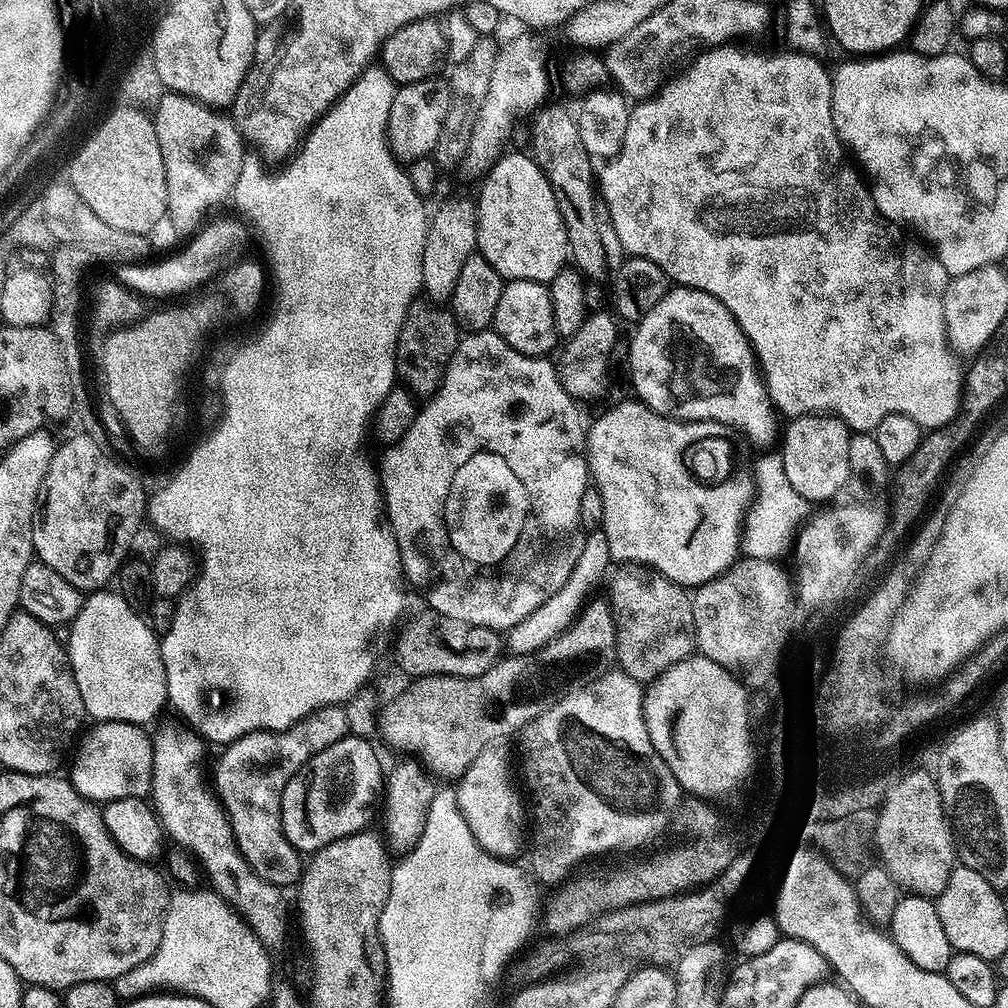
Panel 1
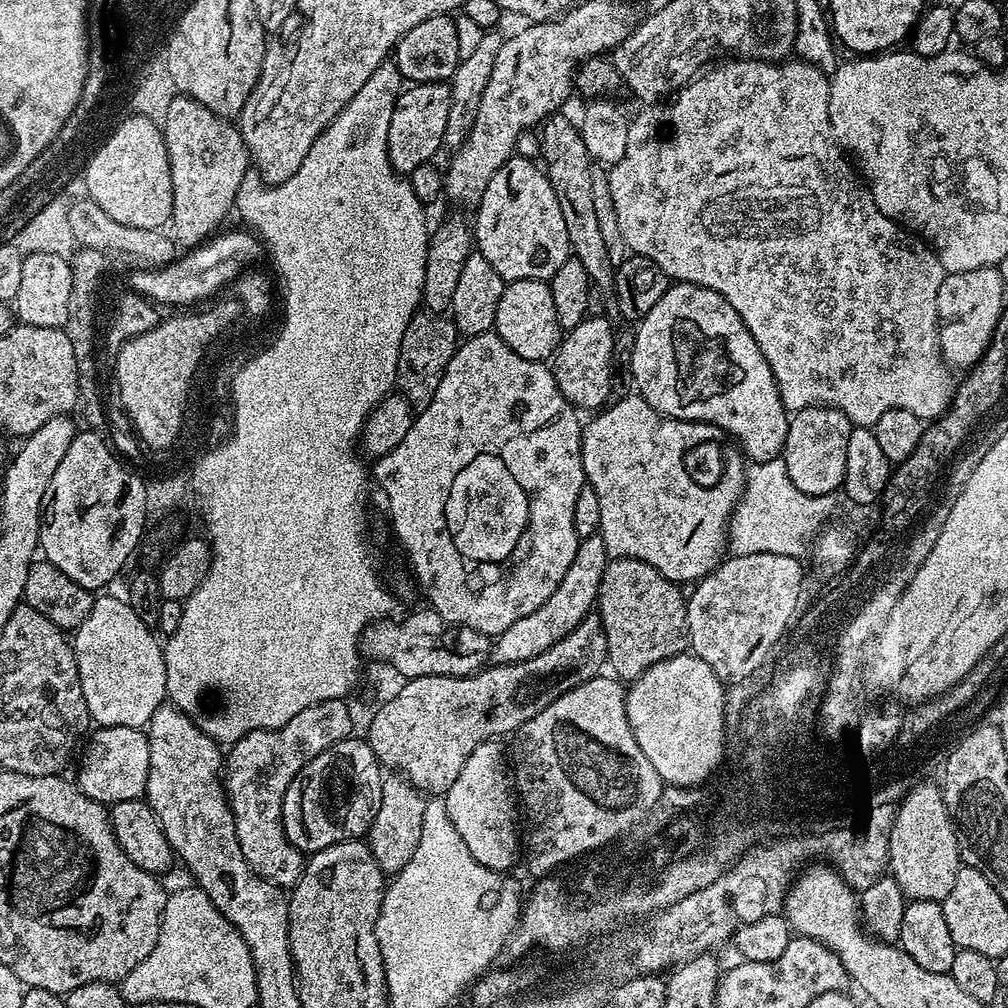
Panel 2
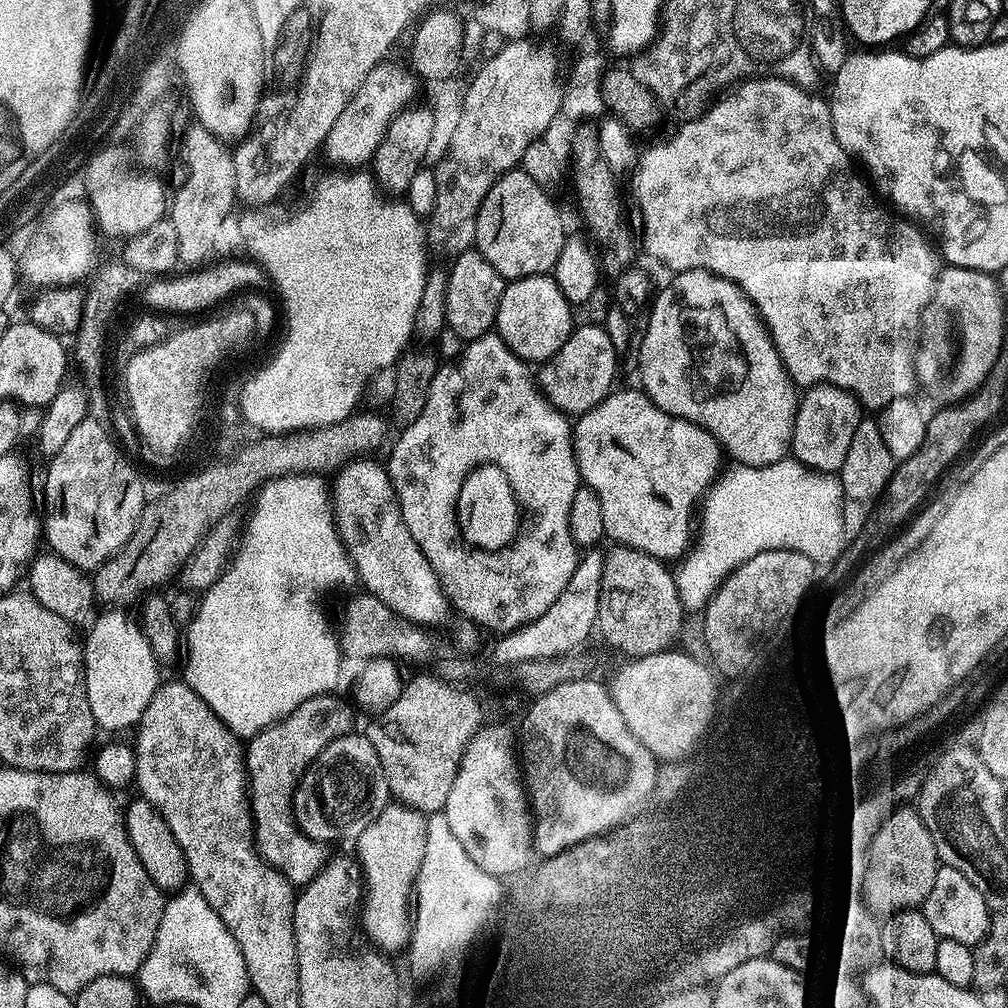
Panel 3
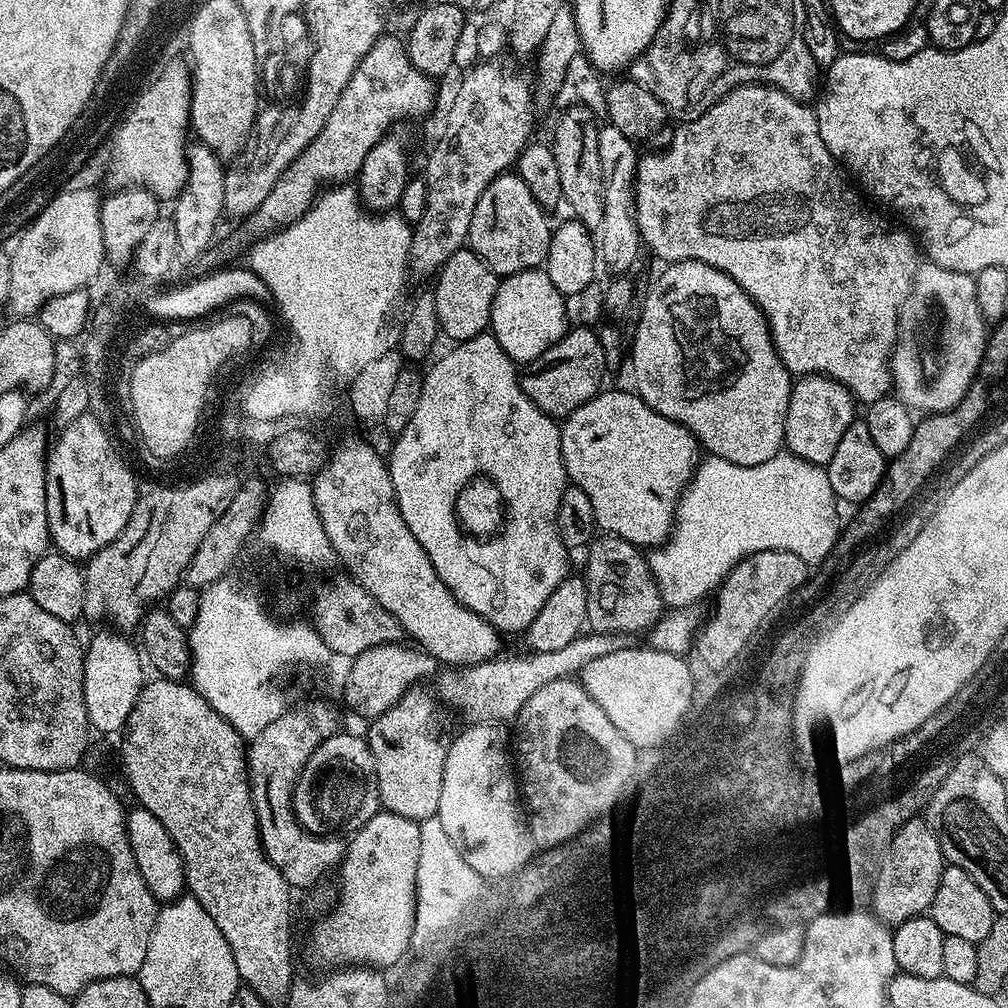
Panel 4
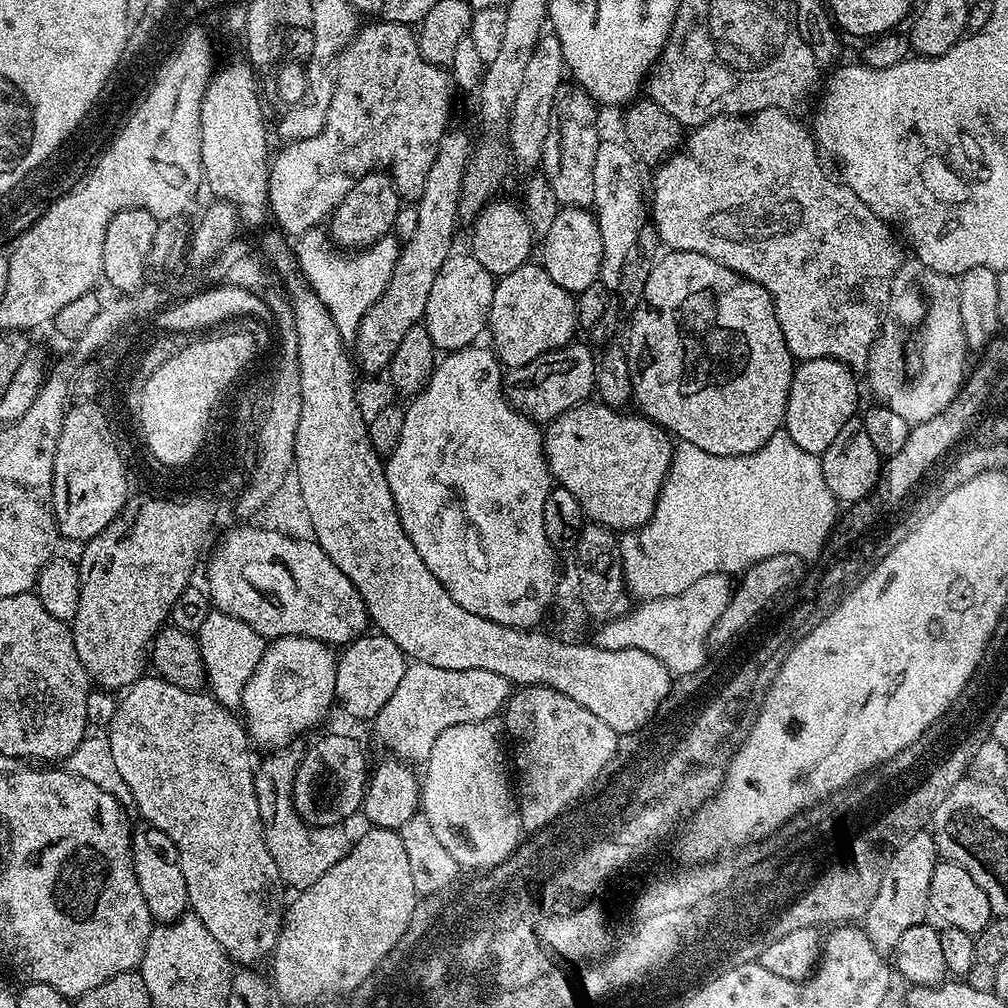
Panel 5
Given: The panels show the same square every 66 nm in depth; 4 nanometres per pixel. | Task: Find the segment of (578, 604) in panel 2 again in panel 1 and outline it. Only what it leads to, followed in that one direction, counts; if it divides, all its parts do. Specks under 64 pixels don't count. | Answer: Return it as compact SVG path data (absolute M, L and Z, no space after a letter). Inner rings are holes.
M600 529L587 533L584 537L582 552L578 556L577 565L571 571L567 582L555 594L551 595L542 606L538 606L537 610L534 610L522 622L516 623L507 631L506 644L509 651L512 650L512 654L516 656L536 652L546 642L552 641L554 637L564 632L579 615L589 597L590 593L588 592L595 586L599 578L605 574L611 564L612 555L604 530Z

